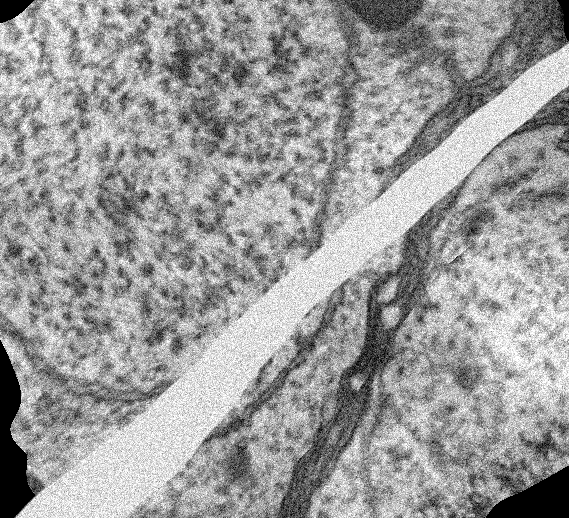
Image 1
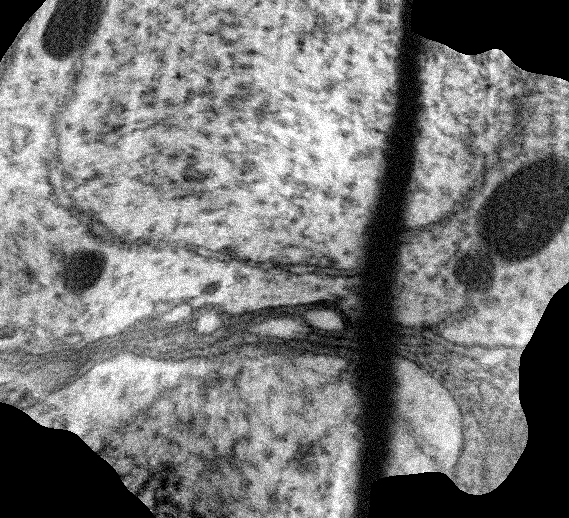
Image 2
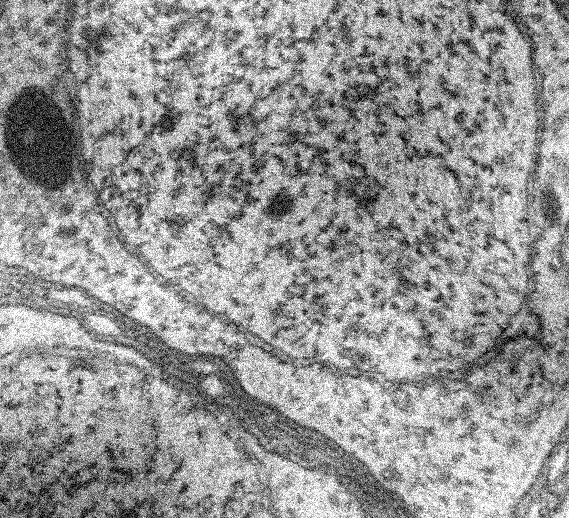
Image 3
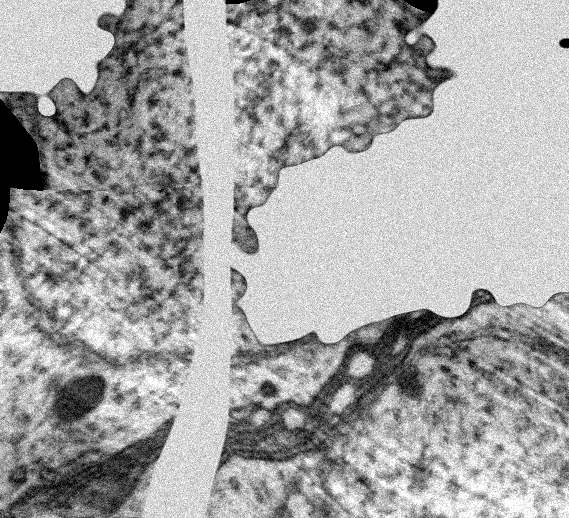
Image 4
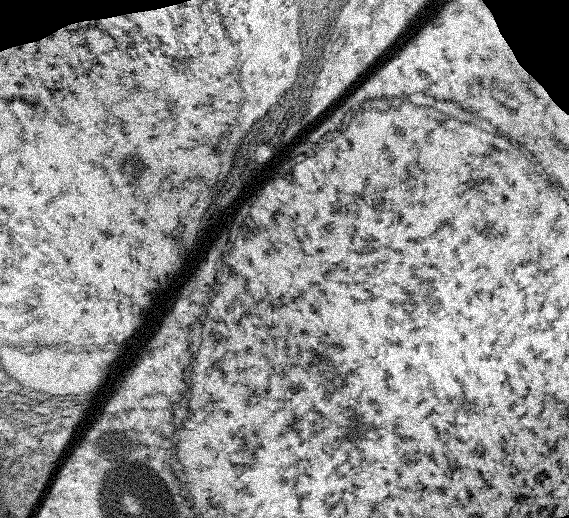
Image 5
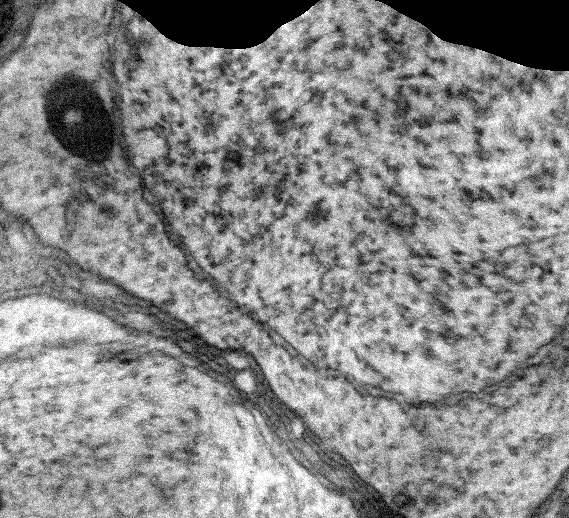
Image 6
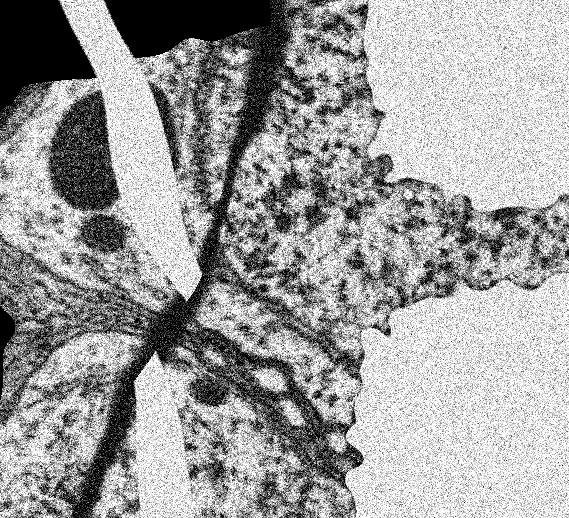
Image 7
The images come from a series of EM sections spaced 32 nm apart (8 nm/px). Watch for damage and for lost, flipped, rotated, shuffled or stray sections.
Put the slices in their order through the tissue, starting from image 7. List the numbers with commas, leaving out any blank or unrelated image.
7, 4, 2, 5, 1, 6, 3

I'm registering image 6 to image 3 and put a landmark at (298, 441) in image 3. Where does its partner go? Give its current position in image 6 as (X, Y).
(321, 459)

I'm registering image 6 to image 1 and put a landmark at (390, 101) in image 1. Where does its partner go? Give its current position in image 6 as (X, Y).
(130, 235)

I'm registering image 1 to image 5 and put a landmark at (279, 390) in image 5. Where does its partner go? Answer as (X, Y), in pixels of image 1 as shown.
(254, 103)

